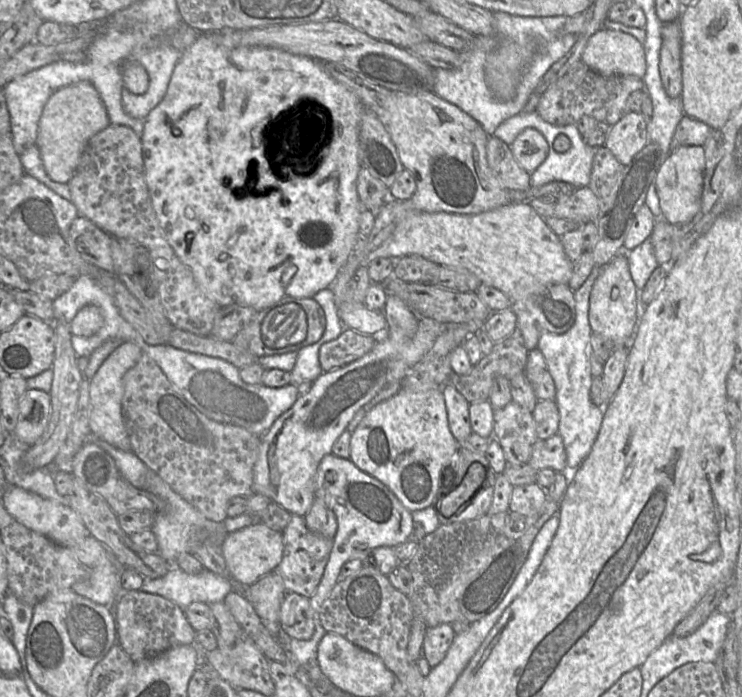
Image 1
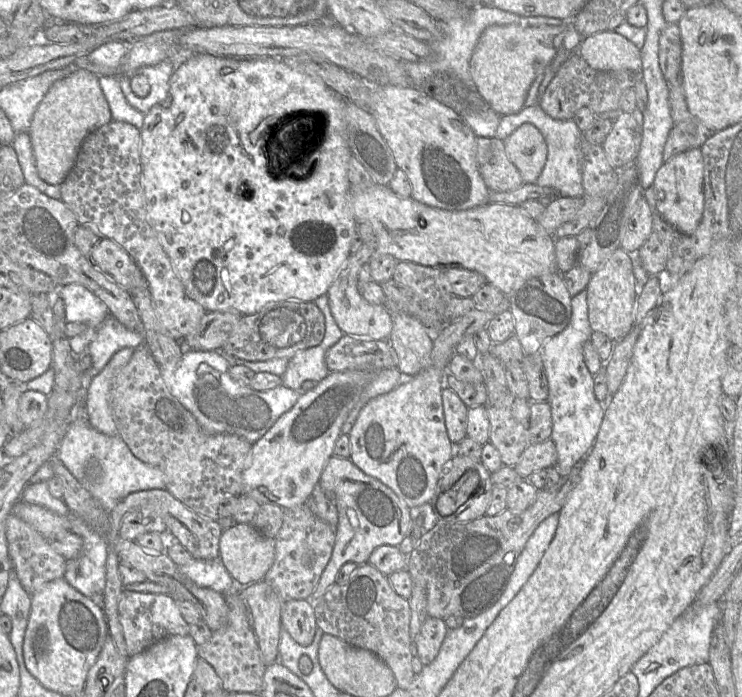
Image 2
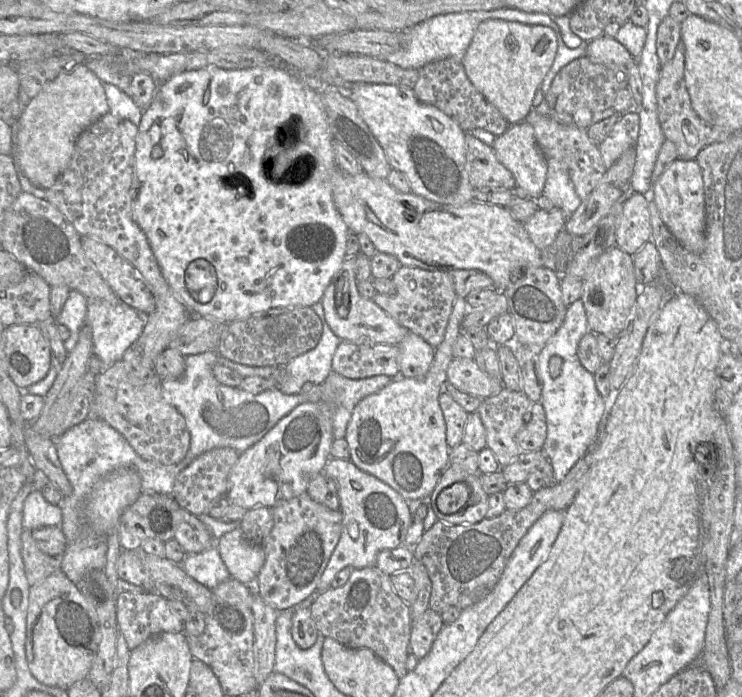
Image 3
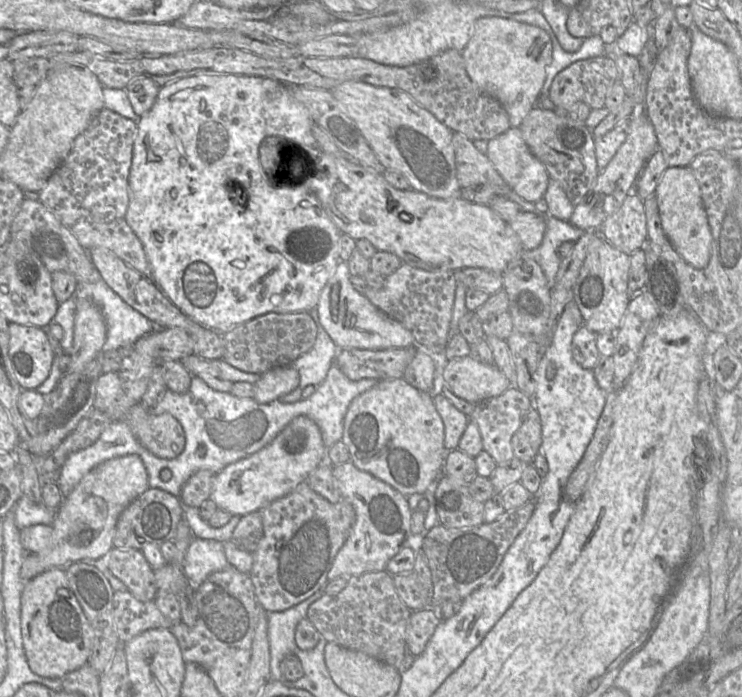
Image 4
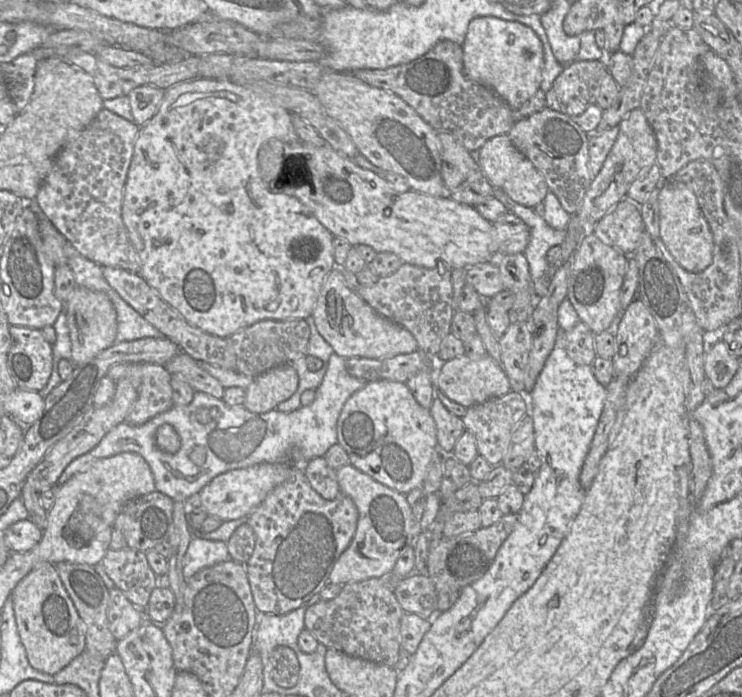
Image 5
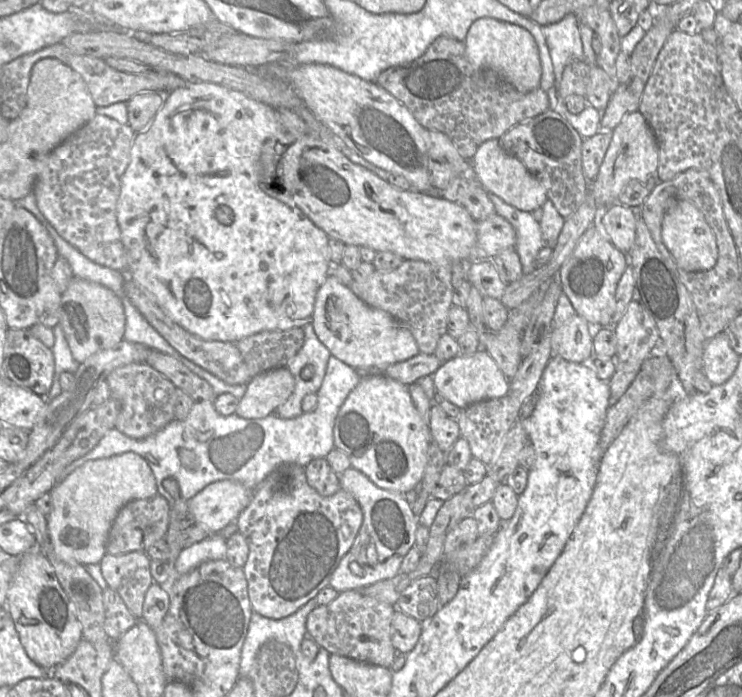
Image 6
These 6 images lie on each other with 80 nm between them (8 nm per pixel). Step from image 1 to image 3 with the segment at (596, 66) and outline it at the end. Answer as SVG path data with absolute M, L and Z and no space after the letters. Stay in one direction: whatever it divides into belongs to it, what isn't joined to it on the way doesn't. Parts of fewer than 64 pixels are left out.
M602 35L588 42L586 57L593 63L627 66L634 59L615 38Z

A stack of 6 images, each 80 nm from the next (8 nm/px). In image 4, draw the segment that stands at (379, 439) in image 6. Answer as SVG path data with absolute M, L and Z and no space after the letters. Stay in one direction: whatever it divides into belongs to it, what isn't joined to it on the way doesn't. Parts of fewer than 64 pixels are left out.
M404 378L378 380L376 385L353 399L344 417L341 441L348 448L350 453L350 461L355 467L357 467L359 470L366 471L374 477L389 484L406 497L415 493L424 494L429 489L432 489L432 487L438 481L438 478L443 473L444 460L446 457L446 452L448 452L444 447L444 424L435 408L433 396L431 393L420 391L411 386Z

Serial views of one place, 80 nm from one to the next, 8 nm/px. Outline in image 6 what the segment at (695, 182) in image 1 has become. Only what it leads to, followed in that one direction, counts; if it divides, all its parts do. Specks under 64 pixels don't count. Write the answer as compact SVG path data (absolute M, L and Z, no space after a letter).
M679 201L667 209L662 222L662 238L677 264L686 272L707 271L717 262L715 237L703 214L688 201Z

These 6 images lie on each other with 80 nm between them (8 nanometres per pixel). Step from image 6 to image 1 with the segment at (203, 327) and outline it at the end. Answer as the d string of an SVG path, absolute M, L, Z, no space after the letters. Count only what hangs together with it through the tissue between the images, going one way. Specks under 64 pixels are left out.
M201 33L193 44L181 51L165 96L144 120L140 140L145 182L159 225L207 297L220 307L237 304L261 311L285 297L313 298L320 290L331 287L353 251L359 233L363 206L357 193L357 177L362 166L359 158L359 130L364 112L365 107L358 97L333 79L320 62L310 57L271 47L227 48L213 42L210 33Z

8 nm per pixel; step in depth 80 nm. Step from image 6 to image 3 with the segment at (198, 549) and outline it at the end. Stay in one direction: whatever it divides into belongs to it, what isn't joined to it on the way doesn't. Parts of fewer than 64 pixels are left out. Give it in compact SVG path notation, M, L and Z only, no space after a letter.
M216 543L200 553L187 554L180 565L190 577L210 590L231 577Z

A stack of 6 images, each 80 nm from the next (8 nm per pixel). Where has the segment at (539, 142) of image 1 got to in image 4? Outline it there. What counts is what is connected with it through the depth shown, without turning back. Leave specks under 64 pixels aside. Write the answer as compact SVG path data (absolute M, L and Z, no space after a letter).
M510 127L506 132L487 143L485 154L505 183L524 200L536 203L544 197L550 180L545 166L531 153L519 127Z

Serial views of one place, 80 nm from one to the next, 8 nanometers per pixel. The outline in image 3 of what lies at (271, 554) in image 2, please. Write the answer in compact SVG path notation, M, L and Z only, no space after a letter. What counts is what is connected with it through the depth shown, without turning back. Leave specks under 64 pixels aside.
M239 527L216 541L231 577L252 586L265 561L262 545L247 541Z

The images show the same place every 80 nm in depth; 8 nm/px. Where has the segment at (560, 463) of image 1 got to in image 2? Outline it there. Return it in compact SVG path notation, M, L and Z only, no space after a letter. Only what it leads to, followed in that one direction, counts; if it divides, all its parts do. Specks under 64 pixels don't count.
M549 438L544 442L529 445L513 468L523 480L526 480L537 470L555 466L557 458L555 444Z

